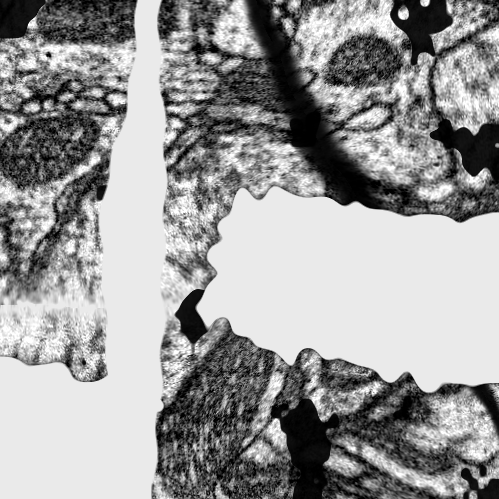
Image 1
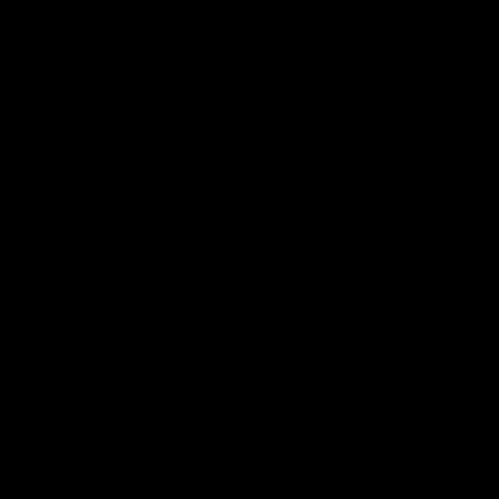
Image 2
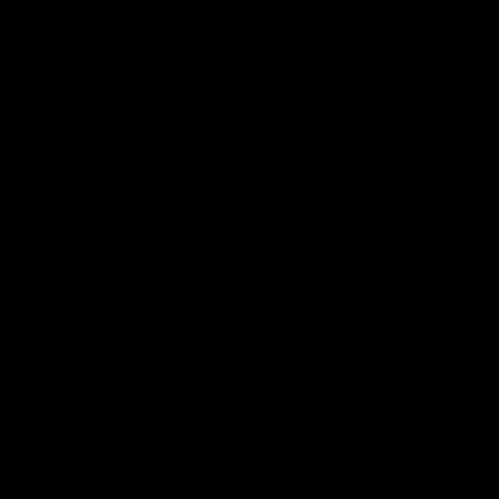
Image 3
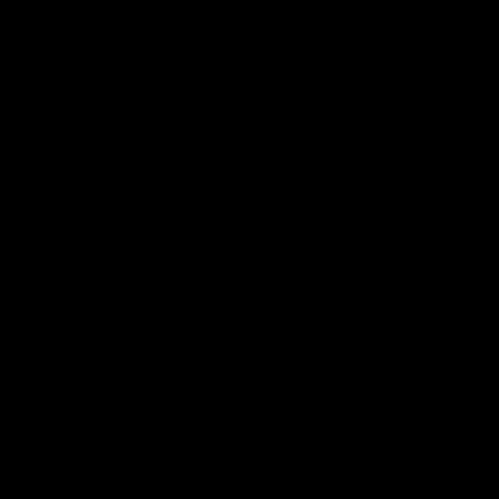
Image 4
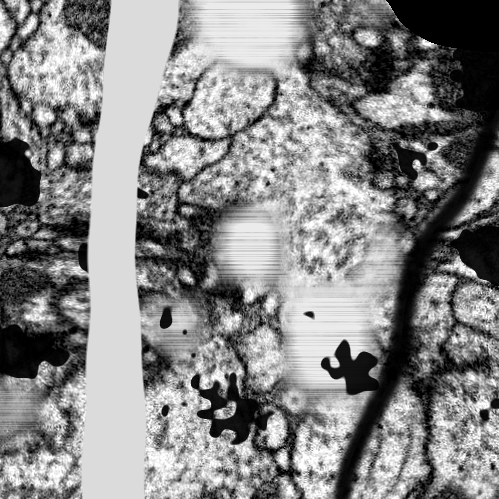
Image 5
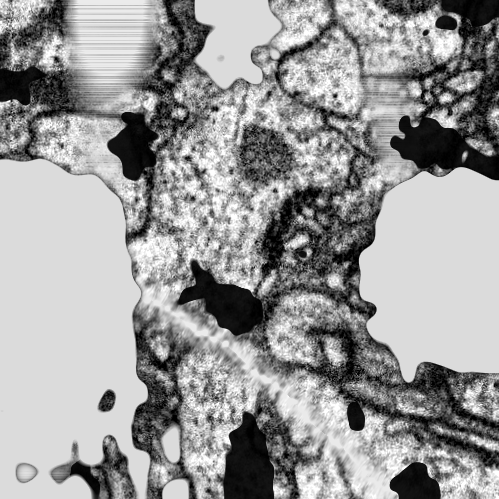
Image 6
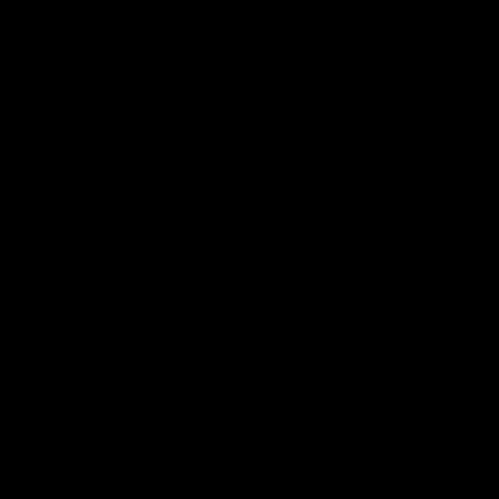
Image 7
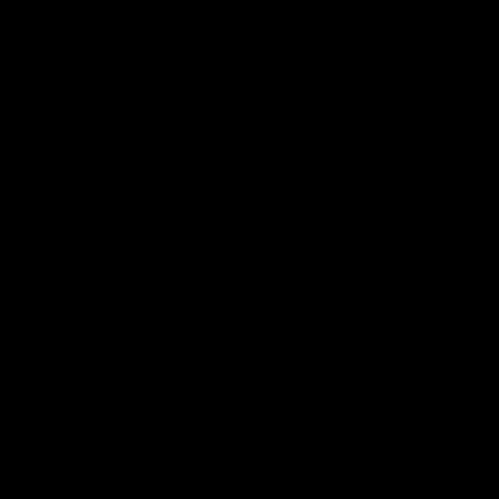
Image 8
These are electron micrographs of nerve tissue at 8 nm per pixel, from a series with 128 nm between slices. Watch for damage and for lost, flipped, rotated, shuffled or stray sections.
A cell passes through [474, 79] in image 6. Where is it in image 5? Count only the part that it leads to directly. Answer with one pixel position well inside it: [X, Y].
[42, 116]

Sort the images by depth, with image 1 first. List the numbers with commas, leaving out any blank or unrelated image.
1, 5, 6

